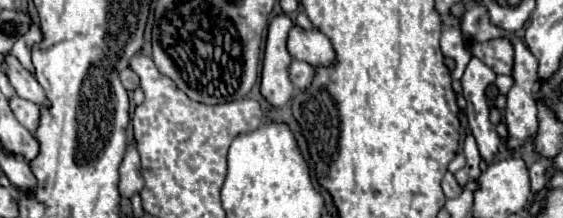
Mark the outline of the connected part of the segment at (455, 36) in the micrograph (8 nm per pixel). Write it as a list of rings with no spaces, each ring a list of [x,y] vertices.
[[[446,26],[446,28],[442,30],[440,46],[442,46],[442,52],[444,52],[448,58],[452,58],[454,64],[456,64],[456,66],[454,66],[454,72],[452,72],[452,76],[454,76],[454,90],[456,90],[456,94],[458,94],[458,106],[464,108],[466,102],[464,102],[462,92],[460,92],[460,78],[462,78],[462,72],[464,72],[468,60],[470,60],[470,54],[468,54],[468,50],[466,50],[466,46],[464,46],[464,42],[462,42],[460,30],[458,30],[458,28],[452,28],[452,26]]]

